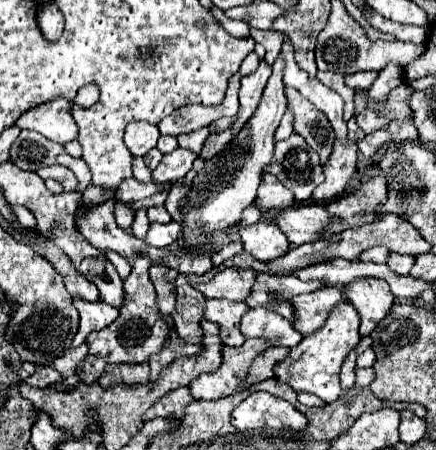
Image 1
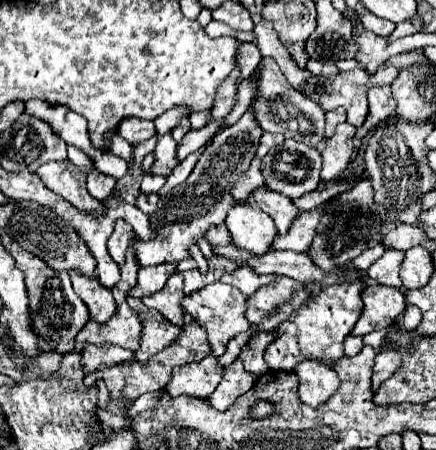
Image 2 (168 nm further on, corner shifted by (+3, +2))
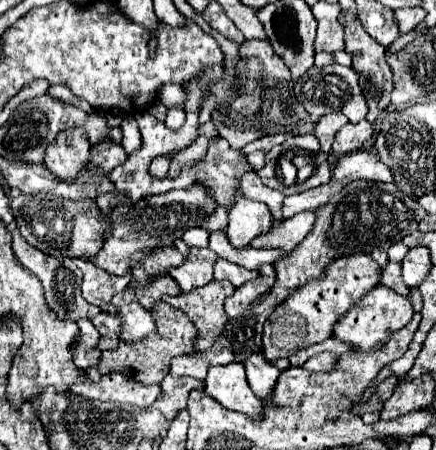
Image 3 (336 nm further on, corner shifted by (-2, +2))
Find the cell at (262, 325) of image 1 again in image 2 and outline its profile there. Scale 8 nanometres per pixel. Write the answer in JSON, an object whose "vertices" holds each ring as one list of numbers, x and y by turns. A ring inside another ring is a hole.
{"vertices":[[269,331,269,333,255,333,253,339,245,345,243,353,239,355,239,359,243,361,243,367,245,371,253,373,255,377,263,375,265,371,269,371,269,367,265,367,265,361,263,361,263,353,267,349,267,345,275,339,275,335]]}

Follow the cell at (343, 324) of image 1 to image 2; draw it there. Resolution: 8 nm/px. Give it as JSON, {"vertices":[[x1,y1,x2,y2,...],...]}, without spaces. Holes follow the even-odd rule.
{"vertices":[[363,277,357,281,335,283,333,287,323,287,311,295,287,321,279,323,275,329,277,339,265,349,265,361,273,371,293,371,299,361,337,361,343,355,343,339,351,333,353,323,361,315,361,291,365,287]]}

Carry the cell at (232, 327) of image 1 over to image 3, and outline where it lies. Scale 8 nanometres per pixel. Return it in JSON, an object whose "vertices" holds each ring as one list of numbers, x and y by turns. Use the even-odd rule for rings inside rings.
{"vertices":[[210,281,190,293,180,293,178,297,166,297,174,307,180,307,190,321,198,327,198,351,210,349,222,335,224,325,230,317,224,311,224,299,228,299,236,287,230,281]]}

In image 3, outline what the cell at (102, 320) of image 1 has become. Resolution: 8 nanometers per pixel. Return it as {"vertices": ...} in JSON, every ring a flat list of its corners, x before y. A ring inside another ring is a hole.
{"vertices":[[74,259,74,263,84,273,84,281,82,281,84,297,96,303,98,307,102,307,102,311,114,313,116,307,112,305,112,297,128,285,130,275,116,277,108,271,102,271,100,267,94,267,94,263,86,259]]}

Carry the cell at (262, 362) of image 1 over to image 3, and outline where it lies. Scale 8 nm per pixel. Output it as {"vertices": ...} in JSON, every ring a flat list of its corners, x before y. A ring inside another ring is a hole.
{"vertices":[[242,363,210,367,204,391,230,411,246,413,252,419,262,417,262,401,254,395,254,391,250,391]]}

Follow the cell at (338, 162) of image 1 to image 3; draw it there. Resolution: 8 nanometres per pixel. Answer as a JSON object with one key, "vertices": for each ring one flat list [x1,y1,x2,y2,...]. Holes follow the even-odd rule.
{"vertices":[[360,121,356,125,348,123,344,125,338,133,336,133,336,139,334,139,334,147,332,147,332,155,336,159,348,155,348,153,354,153,354,151,360,151,364,147,364,143,372,137,374,129,368,121]]}

